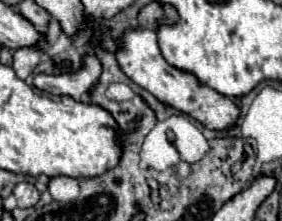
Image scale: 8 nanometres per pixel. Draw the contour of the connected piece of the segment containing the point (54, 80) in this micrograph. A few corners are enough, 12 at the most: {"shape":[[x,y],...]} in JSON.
{"shape":[[85,54],[77,72],[37,74],[35,86],[81,100],[101,76],[101,60]]}

